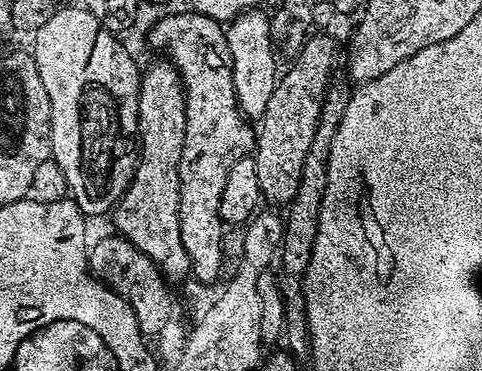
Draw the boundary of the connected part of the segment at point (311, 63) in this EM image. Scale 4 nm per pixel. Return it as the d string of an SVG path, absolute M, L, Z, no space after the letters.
M319 31L313 32L289 65L292 66L285 73L283 70L279 74L274 95L270 95L270 103L266 103L266 111L258 119L256 129L254 156L258 167L258 187L261 198L272 207L287 207L298 191L302 163L306 163L310 143L314 143L324 96L334 77L335 39Z

